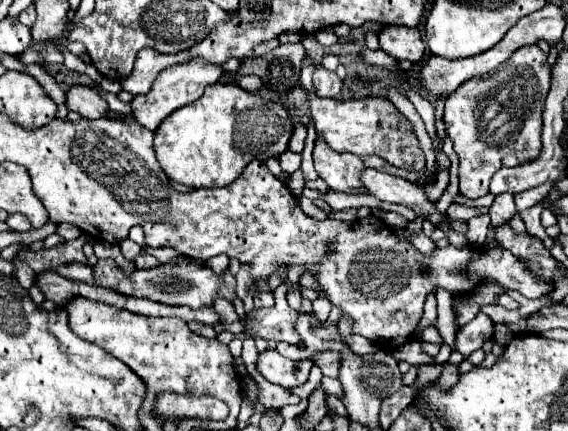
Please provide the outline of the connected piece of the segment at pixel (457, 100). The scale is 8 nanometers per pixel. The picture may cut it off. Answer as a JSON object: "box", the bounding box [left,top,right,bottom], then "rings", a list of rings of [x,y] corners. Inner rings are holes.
{"box":[444,46,550,198],"rings":[[[522,46],[490,76],[474,76],[446,98],[444,124],[460,158],[460,194],[480,198],[488,194],[494,172],[504,166],[532,162],[542,148],[542,102],[550,88],[548,56],[538,46]],[[508,86],[508,104],[478,106],[482,100],[494,98]]]}

